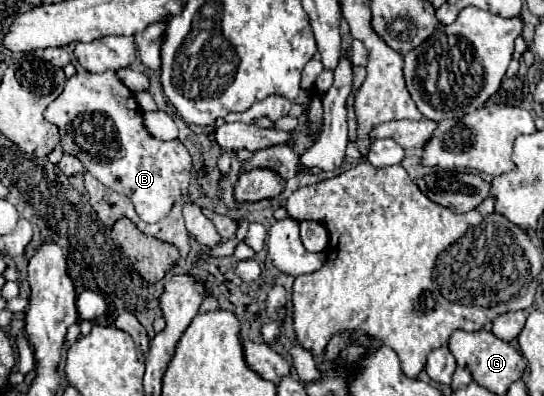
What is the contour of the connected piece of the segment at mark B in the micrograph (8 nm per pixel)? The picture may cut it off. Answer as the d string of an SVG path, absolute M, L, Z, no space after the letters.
M79 70L75 76L71 76L67 80L63 92L47 106L45 120L59 128L63 152L79 158L83 162L85 170L89 174L93 174L99 182L103 182L103 186L107 186L119 194L125 194L133 202L133 206L143 222L149 222L149 224L159 222L161 218L165 218L169 214L175 200L187 196L187 188L189 188L189 180L191 180L191 172L193 172L193 162L191 162L189 150L183 146L181 140L169 140L169 142L155 140L145 130L143 118L141 118L141 108L135 102L135 96L115 76L115 72L109 70L103 74L91 74L91 72Z

